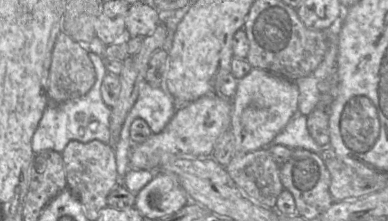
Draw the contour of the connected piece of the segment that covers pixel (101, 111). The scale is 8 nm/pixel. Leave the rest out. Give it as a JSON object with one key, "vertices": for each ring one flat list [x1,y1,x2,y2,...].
{"vertices":[[91,51,88,54,96,72,93,87,88,93,79,98,60,104,49,103,32,137,32,151,34,154,45,150,62,153,70,141,87,143,92,140,99,140,106,144,112,144,110,131,111,108,104,103,101,96,101,84,108,72,105,68,103,57]]}

